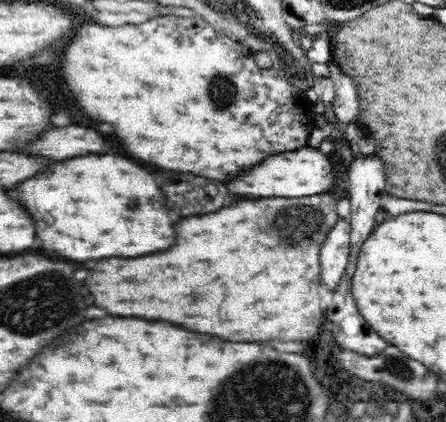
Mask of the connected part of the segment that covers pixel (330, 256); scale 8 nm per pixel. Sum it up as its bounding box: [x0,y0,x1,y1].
[320,217,351,291]

